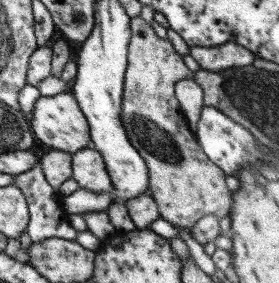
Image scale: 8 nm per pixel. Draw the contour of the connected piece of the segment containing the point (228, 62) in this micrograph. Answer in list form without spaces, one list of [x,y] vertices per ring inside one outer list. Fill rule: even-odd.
[[[233,40],[219,44],[215,48],[191,46],[189,56],[201,66],[201,70],[209,70],[209,72],[215,72],[215,74],[221,72],[221,70],[229,70],[229,68],[251,66],[251,62],[255,58],[247,48],[239,46]]]

